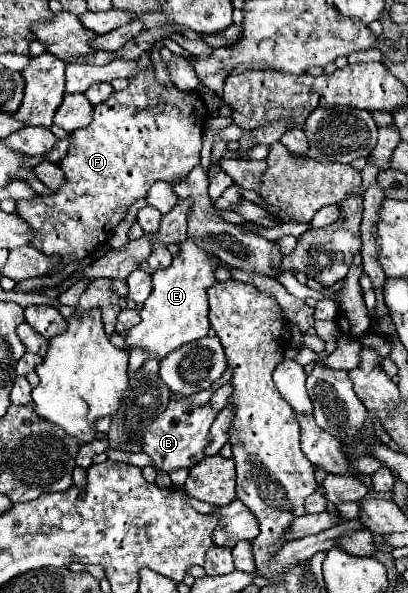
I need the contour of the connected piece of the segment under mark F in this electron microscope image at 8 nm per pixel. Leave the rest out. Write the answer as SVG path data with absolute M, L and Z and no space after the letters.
M151 51L143 53L137 63L141 65L141 71L129 79L129 87L123 91L113 91L113 95L103 105L95 105L91 125L71 133L69 151L59 161L59 167L65 173L63 187L33 201L17 201L17 215L33 229L29 245L43 253L59 255L61 267L55 269L57 273L63 271L65 265L77 263L105 245L113 227L125 219L127 209L137 199L143 199L155 181L167 181L169 185L175 185L199 163L201 135L209 117L207 105L201 101L197 91L181 91L173 83L161 85L155 79Z

